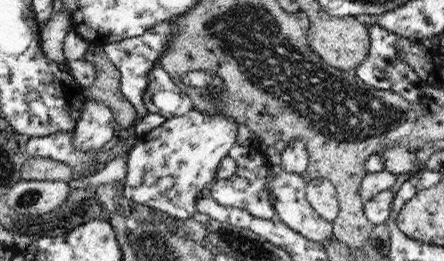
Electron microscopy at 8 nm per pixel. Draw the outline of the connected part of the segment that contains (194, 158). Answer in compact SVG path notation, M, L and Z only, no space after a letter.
M196 109L181 117L166 119L159 127L142 134L130 149L127 160L127 177L123 194L135 203L155 208L165 215L187 220L198 215L198 193L206 183L213 181L221 169L219 163L234 148L238 138L239 123L223 115L207 115Z

